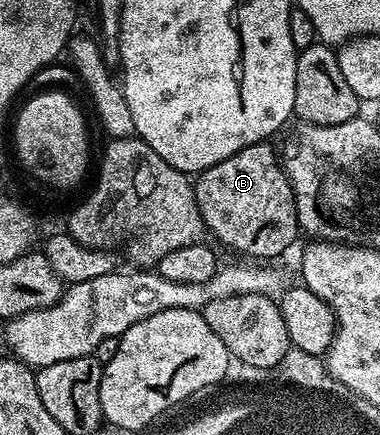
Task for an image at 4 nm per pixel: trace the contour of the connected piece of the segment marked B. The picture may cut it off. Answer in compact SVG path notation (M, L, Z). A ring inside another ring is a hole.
M261 143L244 147L242 151L238 151L234 155L230 155L230 159L222 159L222 163L214 163L214 167L205 169L203 173L195 178L194 188L196 190L196 206L204 220L204 228L209 234L212 233L225 245L228 249L233 249L236 253L241 253L244 259L268 259L264 257L280 257L292 244L296 241L296 233L298 234L298 222L296 219L296 196L292 193L292 184L289 183L288 177L284 173L284 167L280 164L277 150L271 149L271 144Z

